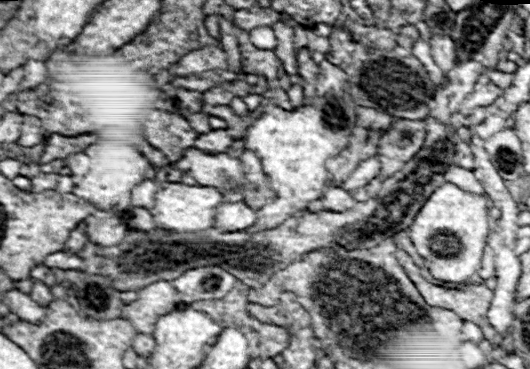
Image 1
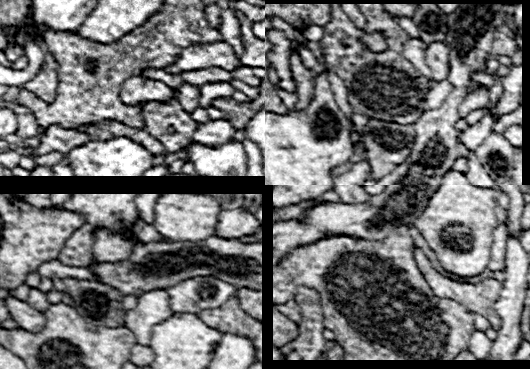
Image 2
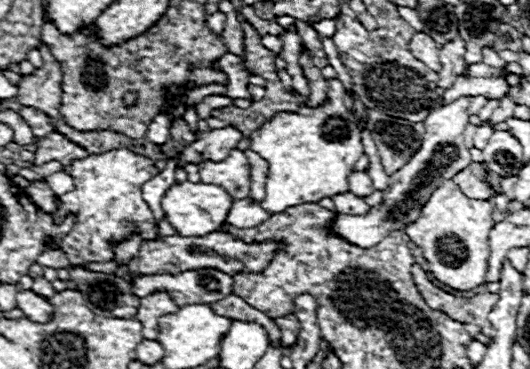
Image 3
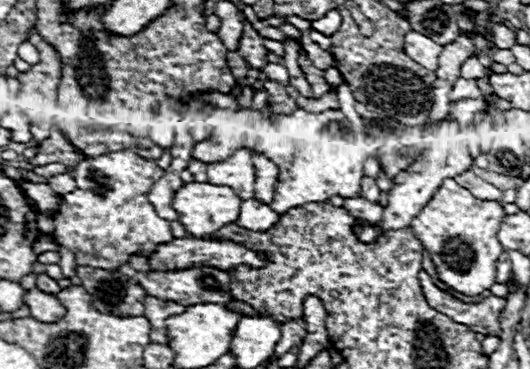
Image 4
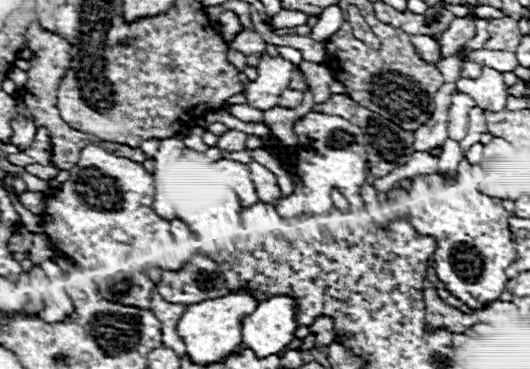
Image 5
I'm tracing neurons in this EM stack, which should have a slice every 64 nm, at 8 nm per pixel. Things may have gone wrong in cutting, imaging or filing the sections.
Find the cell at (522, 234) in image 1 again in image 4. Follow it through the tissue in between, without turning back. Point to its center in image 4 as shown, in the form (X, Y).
(522, 265)

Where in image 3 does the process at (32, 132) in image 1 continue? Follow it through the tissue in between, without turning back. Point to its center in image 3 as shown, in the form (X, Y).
(23, 132)

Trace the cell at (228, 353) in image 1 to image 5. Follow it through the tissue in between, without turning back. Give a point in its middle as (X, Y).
(270, 329)

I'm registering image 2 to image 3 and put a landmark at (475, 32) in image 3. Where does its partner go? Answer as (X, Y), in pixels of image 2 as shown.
(466, 35)

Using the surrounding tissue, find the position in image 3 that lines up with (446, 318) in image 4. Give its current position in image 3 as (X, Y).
(442, 318)

